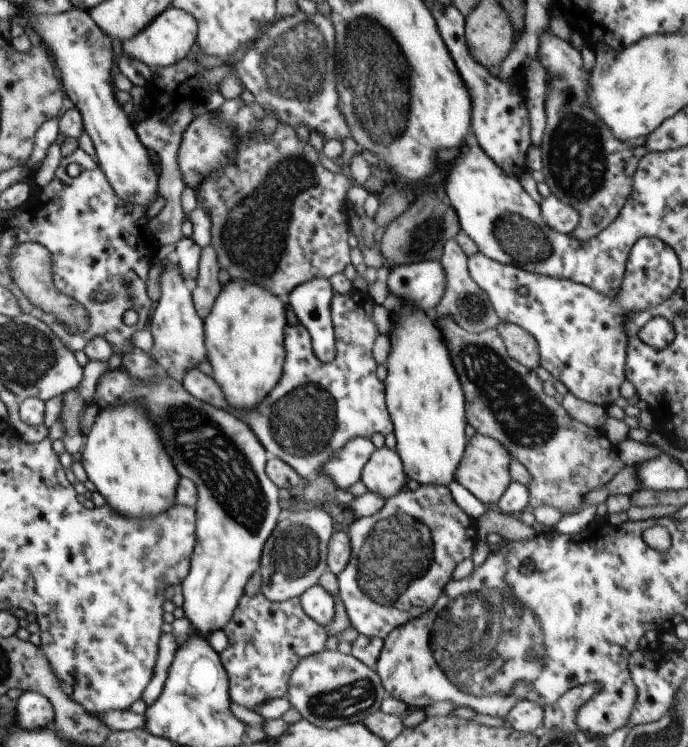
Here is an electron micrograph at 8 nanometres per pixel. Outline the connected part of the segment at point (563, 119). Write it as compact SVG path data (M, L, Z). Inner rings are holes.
M552 32L542 33L539 38L538 58L547 70L548 94L545 98L546 126L541 142L542 172L552 195L569 204L579 214L576 228L571 232L580 243L597 237L619 214L633 187L633 176L640 159L649 152L647 138L638 137L628 141L618 140L608 126L589 107L589 78L591 71L584 68L580 49Z

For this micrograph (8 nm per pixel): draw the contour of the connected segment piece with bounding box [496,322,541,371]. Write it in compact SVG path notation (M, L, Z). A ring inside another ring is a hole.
M500 322L497 326L508 354L533 371L541 366L537 340L525 328L514 323Z

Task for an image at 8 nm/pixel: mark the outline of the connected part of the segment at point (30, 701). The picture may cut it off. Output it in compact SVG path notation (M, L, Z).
M24 691L16 700L15 712L17 726L26 728L28 731L48 729L54 726L55 708L40 693Z

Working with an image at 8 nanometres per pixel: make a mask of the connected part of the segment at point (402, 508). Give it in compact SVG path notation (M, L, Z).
M420 485L417 490L410 490L404 488L396 496L390 497L385 500L384 506L372 516L362 517L356 519L348 530L349 539L351 540L352 556L348 561L348 564L343 568L340 574L337 574L337 581L339 582L339 594L342 602L344 603L347 617L351 622L351 625L356 628L360 635L366 635L367 637L378 637L384 640L388 636L389 632L392 632L399 626L404 626L409 620L420 616L423 612L426 612L429 608L434 606L436 600L442 597L442 591L446 586L446 583L452 578L452 572L454 568L460 564L464 559L472 557L472 551L477 545L476 534L476 520L470 518L466 513L458 506L454 501L454 498L450 494L448 487L444 485Z

